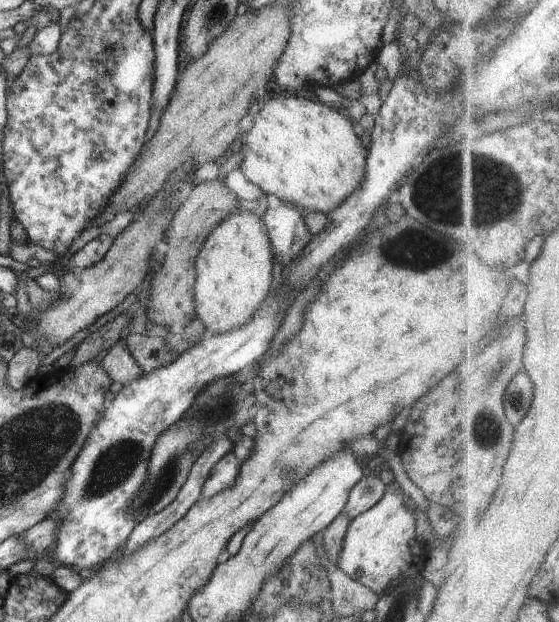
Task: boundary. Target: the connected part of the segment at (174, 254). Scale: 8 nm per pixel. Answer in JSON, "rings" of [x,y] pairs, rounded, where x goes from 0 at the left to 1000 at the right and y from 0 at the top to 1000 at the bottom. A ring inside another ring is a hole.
{"rings":[[[376,288],[345,299],[340,315],[322,326],[295,370],[295,418],[272,450],[270,481],[263,506],[272,518],[299,524],[324,521],[327,526],[351,511],[347,492],[347,461],[352,445],[351,413],[358,408],[372,378],[410,344],[426,334],[426,315],[408,304],[401,288]]]}

